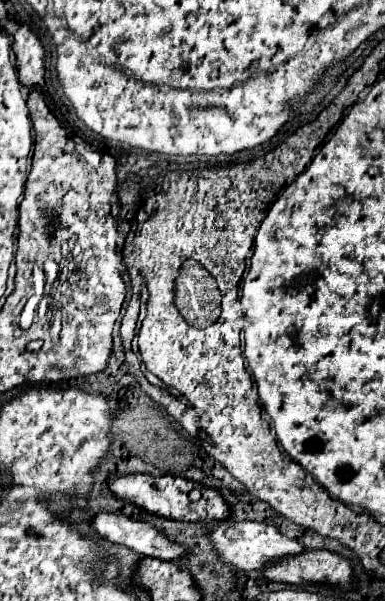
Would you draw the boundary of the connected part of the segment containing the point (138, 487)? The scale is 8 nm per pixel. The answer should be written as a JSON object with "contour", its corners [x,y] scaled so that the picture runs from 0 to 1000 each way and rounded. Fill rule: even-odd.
{"contour":[[[294,789],[278,795],[278,812],[283,819],[309,829],[309,832],[330,832],[340,839],[351,839],[356,845],[387,852],[387,855],[408,855],[423,862],[444,862],[444,865],[527,865],[527,869],[548,869],[548,862],[590,862],[595,855],[595,842],[584,839],[584,832],[574,829],[574,822],[558,812],[532,812],[522,805],[506,805],[486,795],[460,795],[460,792],[429,792],[429,795],[408,795],[392,789]],[[501,812],[522,815],[522,829],[512,835],[491,832],[491,819]]]}

